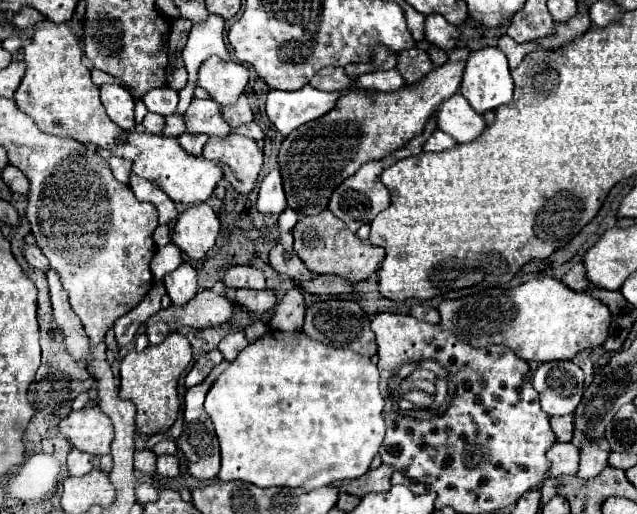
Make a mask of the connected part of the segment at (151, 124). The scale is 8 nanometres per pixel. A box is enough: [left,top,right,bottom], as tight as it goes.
[142,112,164,134]

